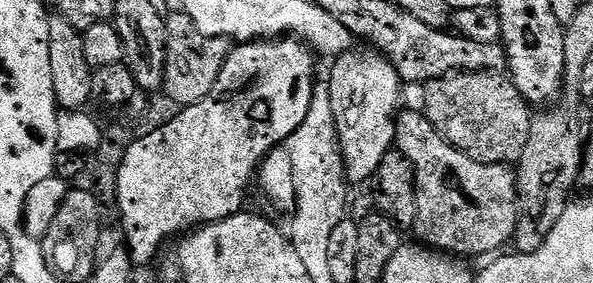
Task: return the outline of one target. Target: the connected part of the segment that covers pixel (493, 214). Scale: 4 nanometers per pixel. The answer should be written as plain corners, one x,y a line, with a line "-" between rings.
402,109
396,119
395,148
415,168
417,211
411,230
417,233
416,241
458,256
504,251
517,227
516,173
508,165
471,160
439,133
420,109

